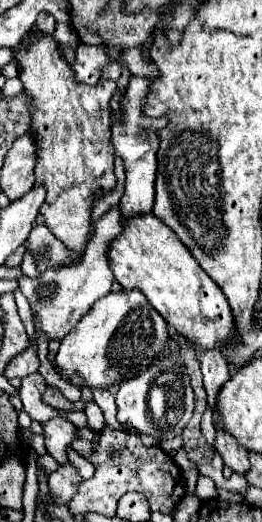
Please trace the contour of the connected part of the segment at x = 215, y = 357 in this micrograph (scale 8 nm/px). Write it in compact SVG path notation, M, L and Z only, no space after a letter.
M219 349L215 351L199 351L199 363L201 363L201 373L203 373L203 385L207 391L207 401L215 409L215 397L221 385L229 379L229 363L221 355Z

